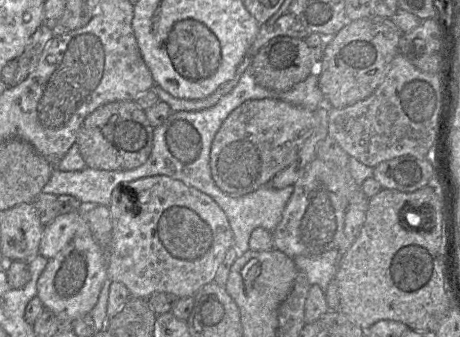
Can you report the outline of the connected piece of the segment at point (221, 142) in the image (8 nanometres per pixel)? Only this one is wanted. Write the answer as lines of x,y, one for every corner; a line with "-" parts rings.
272,98
243,102
228,115
213,139
210,169
214,182
223,192
231,196
243,196
270,183
277,173
297,160
314,128
314,110

